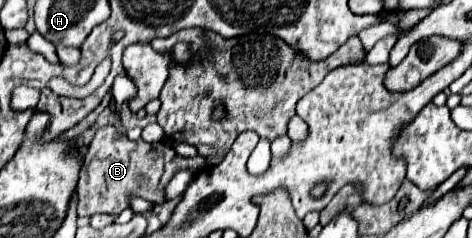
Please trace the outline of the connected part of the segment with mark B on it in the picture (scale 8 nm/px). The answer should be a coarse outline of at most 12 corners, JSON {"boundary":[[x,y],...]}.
{"boundary":[[98,128],[78,180],[78,216],[120,214],[204,158]]}

